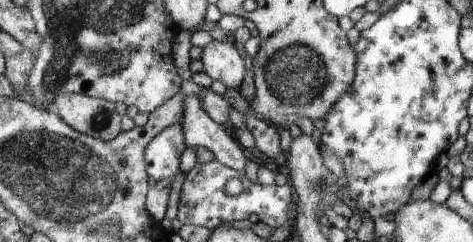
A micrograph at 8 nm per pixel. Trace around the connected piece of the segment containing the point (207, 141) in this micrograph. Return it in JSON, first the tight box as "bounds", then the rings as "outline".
{"bounds":[181,95,249,171],"outline":[[[198,95],[184,96],[185,112],[181,125],[185,126],[183,147],[204,146],[214,154],[214,160],[237,171],[244,171],[249,153],[233,140],[224,125],[215,123],[201,107]]]}

